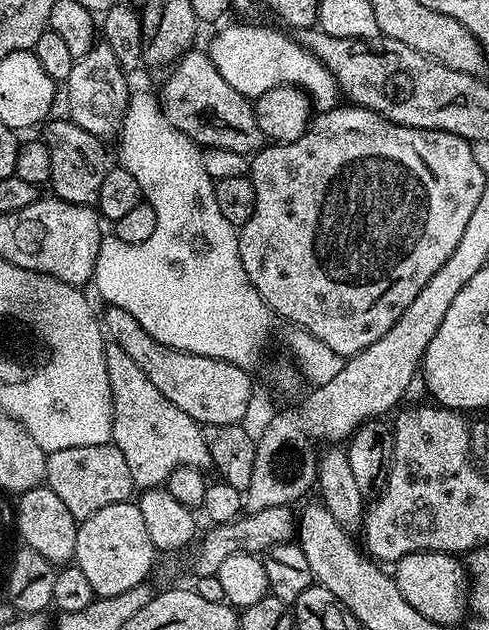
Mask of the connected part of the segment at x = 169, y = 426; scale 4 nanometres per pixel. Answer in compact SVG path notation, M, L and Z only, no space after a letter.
M113 343L106 346L106 366L108 367L108 379L112 387L112 403L114 404L114 436L112 444L124 455L124 460L128 462L128 471L132 471L132 479L139 490L156 489L165 486L168 475L176 471L176 467L196 467L203 471L211 468L210 456L208 455L208 443L204 443L202 434L203 426L193 421L176 403L164 399L160 395L160 390L152 384L152 379L136 367L136 362L128 356L128 351L124 347Z

